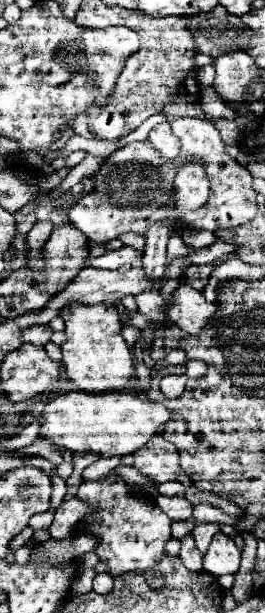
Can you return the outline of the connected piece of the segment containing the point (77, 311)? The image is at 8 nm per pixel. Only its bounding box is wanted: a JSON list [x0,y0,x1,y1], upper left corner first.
[58,303,134,393]

